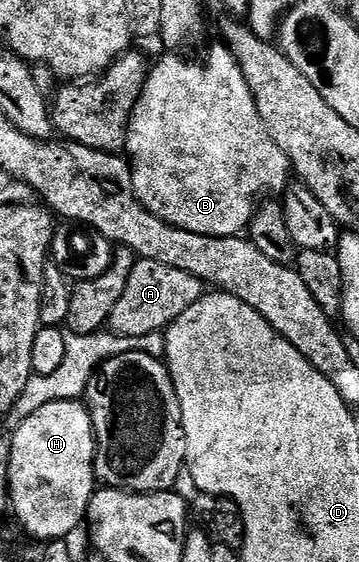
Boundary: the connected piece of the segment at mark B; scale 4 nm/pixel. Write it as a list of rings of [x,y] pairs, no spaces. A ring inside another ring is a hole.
[[[218,43],[207,53],[203,65],[195,61],[186,61],[183,57],[163,57],[159,62],[154,62],[153,68],[147,74],[147,82],[143,88],[143,94],[131,113],[131,121],[127,125],[126,156],[129,158],[131,178],[135,193],[142,203],[153,215],[157,215],[165,223],[176,225],[179,229],[191,232],[199,229],[197,235],[209,235],[210,237],[233,237],[242,234],[251,224],[251,217],[261,204],[263,192],[268,189],[268,194],[279,195],[288,188],[293,170],[291,160],[283,154],[281,147],[269,139],[269,131],[265,131],[265,123],[261,123],[261,115],[257,111],[257,103],[253,99],[253,91],[249,91],[249,83],[245,83],[245,75],[241,73],[241,67],[237,59],[232,55],[226,44]]]

